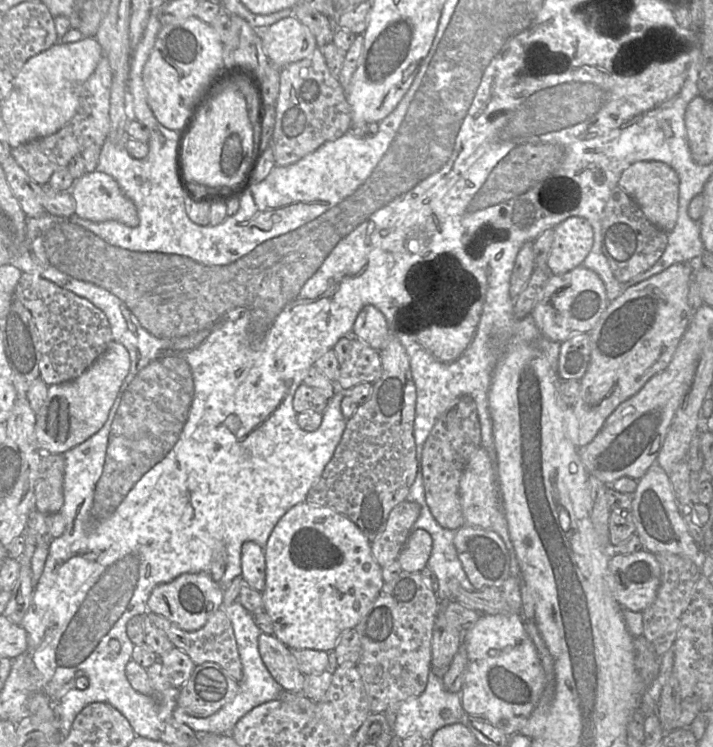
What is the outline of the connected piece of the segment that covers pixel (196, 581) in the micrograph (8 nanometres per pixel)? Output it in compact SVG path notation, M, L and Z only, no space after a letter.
M208 572L183 573L168 583L157 585L151 592L148 611L165 617L185 631L202 628L210 616L222 608L224 588Z

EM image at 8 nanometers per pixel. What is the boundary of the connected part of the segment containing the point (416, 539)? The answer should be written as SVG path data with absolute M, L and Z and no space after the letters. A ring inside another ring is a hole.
M414 529L401 550L397 561L405 572L421 572L432 551L432 537L422 529Z

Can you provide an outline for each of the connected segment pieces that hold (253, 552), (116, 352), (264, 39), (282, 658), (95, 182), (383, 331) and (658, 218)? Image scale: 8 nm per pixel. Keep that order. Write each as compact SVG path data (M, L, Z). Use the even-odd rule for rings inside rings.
M245 542L241 547L241 577L249 588L260 593L265 589L265 555L255 542Z
M112 342L78 378L48 387L47 398L37 413L35 436L44 454L63 455L98 432L109 416L131 366L127 349Z
M295 16L253 28L269 60L281 69L309 57L317 49L313 34Z
M265 633L258 637L258 648L263 663L275 681L287 692L302 693L304 674L293 651L276 636Z
M84 173L70 192L75 201L75 214L80 218L96 223L117 221L129 227L139 223L134 203L106 173Z
M366 305L361 309L352 332L354 336L350 341L358 338L377 351L380 351L393 336L388 329L384 315L373 305Z
M660 161L635 162L623 171L618 187L638 204L652 224L667 233L673 230L678 218L679 177L672 167Z

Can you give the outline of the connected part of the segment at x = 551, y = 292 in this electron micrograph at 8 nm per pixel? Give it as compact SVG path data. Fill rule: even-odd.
M580 265L564 274L550 274L531 315L542 335L562 343L576 334L589 334L609 304L605 285L599 275Z

